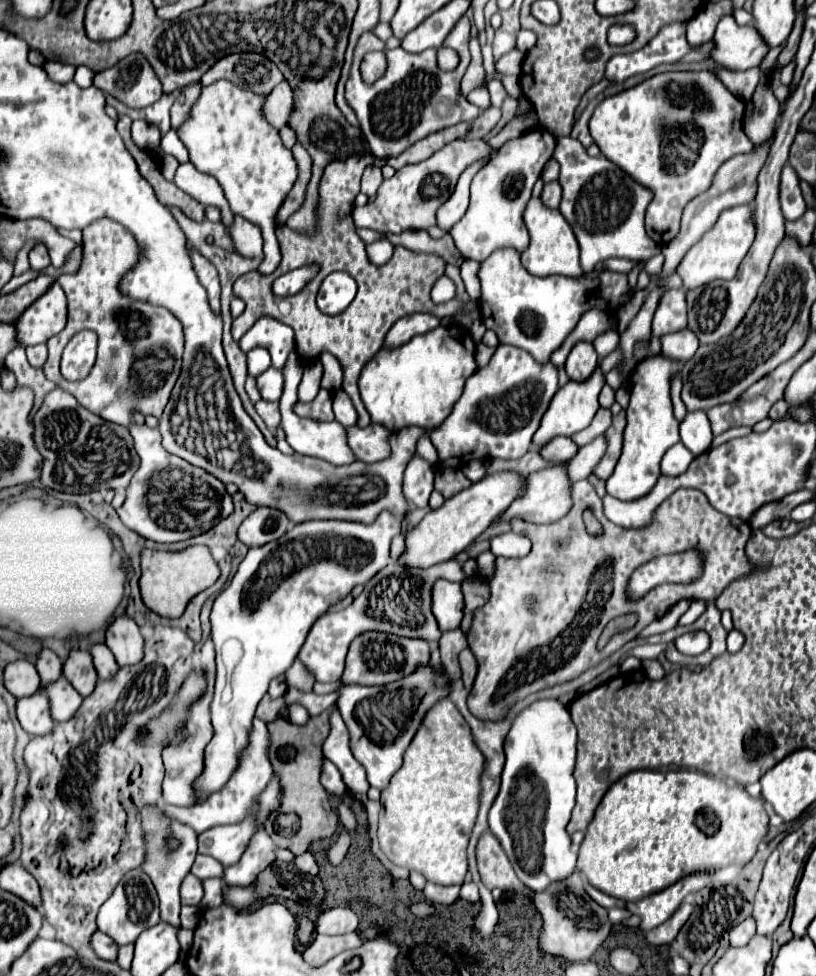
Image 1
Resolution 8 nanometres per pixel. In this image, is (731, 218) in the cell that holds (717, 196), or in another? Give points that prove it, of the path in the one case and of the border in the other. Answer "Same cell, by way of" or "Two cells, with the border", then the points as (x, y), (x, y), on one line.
Two cells, with the border (688, 252), (692, 245), (697, 243), (702, 238), (702, 235), (714, 226), (722, 211), (740, 205), (750, 205)

